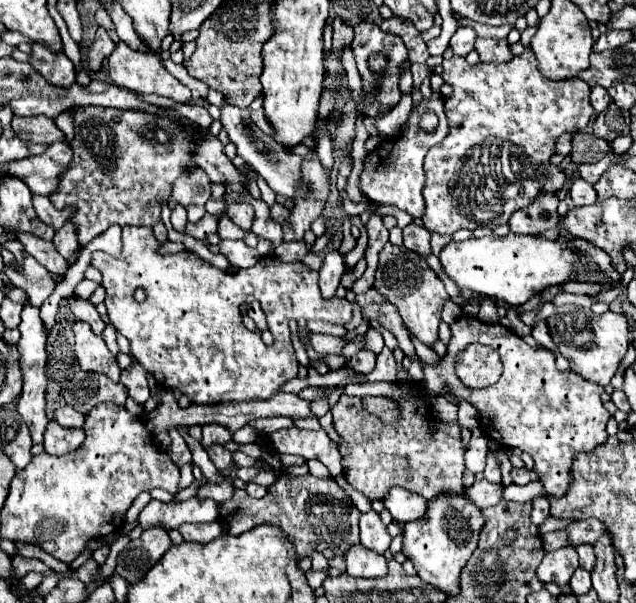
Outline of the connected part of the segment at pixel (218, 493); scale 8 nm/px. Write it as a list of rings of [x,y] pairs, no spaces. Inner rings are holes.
[[[225,479],[223,483],[205,483],[205,485],[199,489],[197,495],[201,495],[203,499],[209,497],[209,499],[213,499],[213,501],[217,501],[217,503],[223,503],[223,501],[227,501],[227,499],[233,497],[233,491],[235,491],[235,487],[233,487],[231,479]]]

